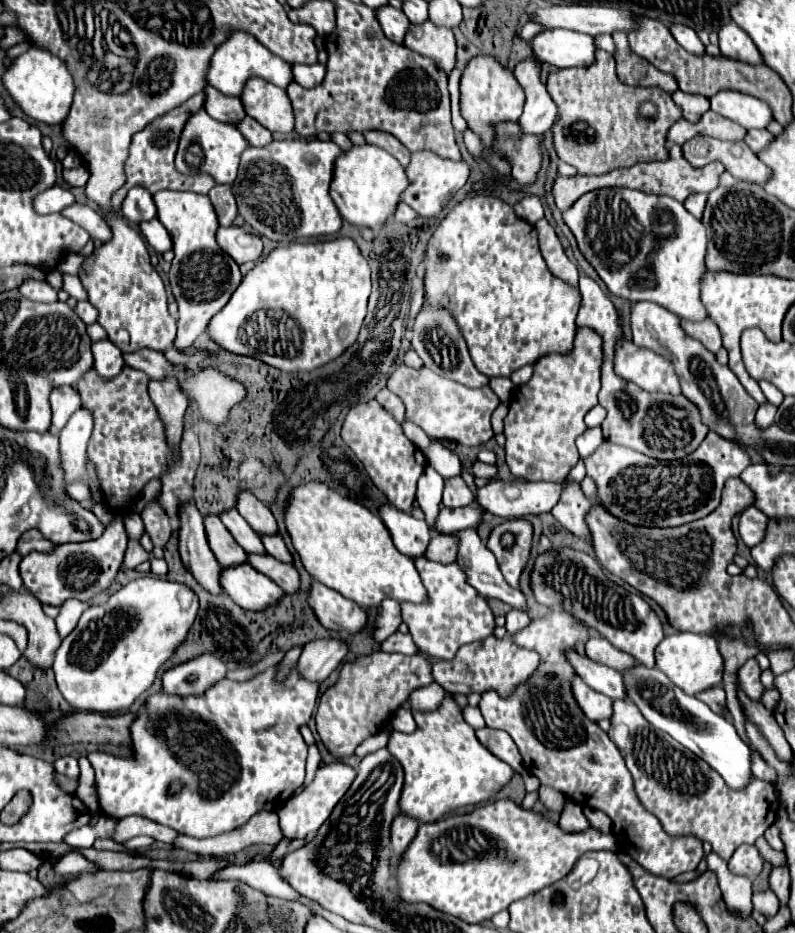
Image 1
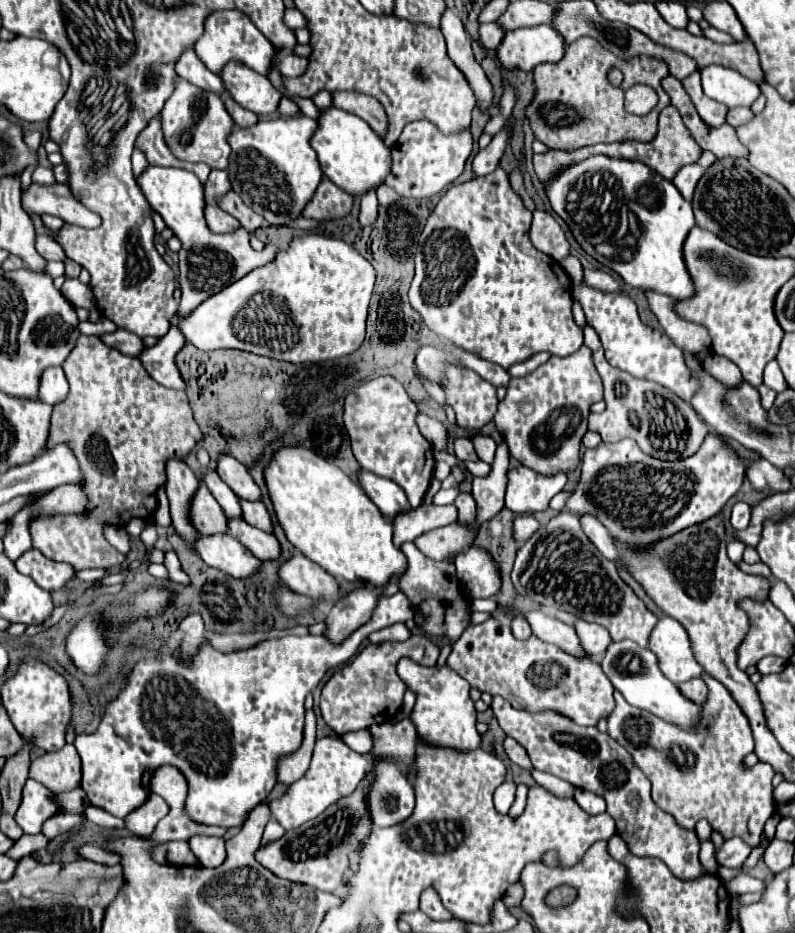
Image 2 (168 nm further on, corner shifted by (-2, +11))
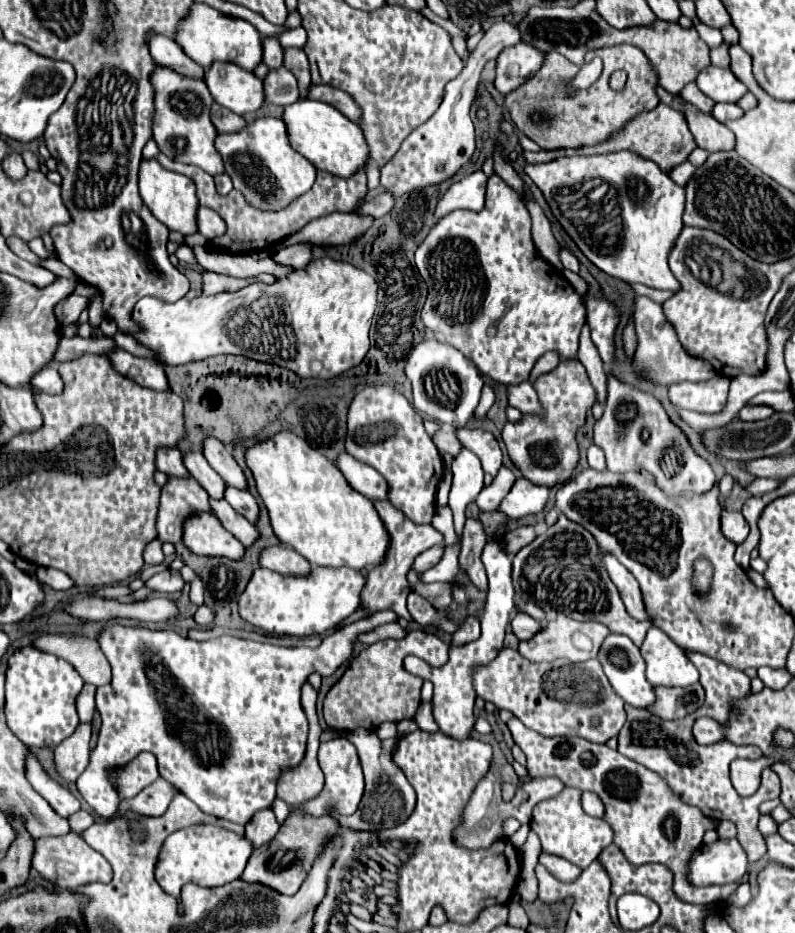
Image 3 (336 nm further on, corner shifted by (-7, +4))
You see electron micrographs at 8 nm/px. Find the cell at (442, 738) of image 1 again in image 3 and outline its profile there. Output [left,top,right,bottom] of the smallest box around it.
[405,542,513,740]

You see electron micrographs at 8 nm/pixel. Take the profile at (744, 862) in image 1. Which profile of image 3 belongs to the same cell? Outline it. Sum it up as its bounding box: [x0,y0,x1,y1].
[687,838,747,886]

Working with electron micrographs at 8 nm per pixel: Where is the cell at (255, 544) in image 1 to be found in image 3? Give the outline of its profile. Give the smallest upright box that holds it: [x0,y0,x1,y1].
[183,452,225,498]

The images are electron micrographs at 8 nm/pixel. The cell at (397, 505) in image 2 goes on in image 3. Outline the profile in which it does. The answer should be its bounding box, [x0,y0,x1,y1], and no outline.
[335,452,387,500]

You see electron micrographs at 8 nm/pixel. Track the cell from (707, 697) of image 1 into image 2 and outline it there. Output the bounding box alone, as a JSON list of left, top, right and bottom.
[678,677,708,703]

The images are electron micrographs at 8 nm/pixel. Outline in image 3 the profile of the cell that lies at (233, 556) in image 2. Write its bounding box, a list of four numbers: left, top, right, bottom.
[183,512,243,558]

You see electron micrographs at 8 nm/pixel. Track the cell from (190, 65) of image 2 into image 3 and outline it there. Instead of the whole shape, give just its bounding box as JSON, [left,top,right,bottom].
[149,34,203,78]

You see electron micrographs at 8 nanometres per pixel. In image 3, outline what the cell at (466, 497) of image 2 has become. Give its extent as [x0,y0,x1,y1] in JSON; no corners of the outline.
[459,518,487,592]

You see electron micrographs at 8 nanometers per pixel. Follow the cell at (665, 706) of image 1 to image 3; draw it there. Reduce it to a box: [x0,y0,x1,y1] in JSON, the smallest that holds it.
[597,634,653,708]

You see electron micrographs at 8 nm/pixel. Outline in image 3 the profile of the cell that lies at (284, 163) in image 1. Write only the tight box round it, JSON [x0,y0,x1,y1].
[215,118,315,210]

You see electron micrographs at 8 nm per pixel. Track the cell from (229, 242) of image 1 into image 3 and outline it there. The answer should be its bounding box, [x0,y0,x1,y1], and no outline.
[197,206,223,238]

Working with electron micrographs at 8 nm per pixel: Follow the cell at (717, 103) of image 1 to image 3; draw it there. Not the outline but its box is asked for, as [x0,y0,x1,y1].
[695,66,747,102]

